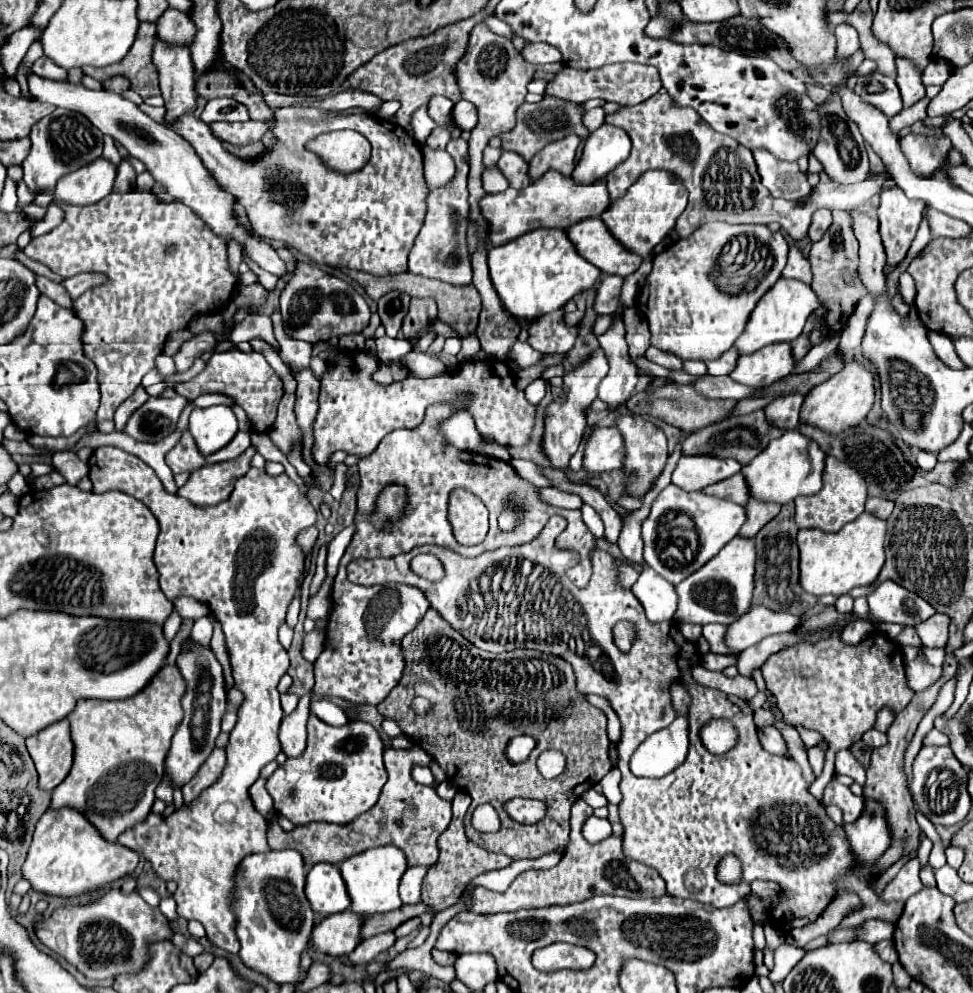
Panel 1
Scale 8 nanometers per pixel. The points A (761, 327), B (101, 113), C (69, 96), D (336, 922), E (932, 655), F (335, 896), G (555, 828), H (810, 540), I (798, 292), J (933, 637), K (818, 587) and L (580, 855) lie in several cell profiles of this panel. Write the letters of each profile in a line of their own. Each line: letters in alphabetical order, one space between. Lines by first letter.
A I
B C
D
E
F
G
H K
J
L

